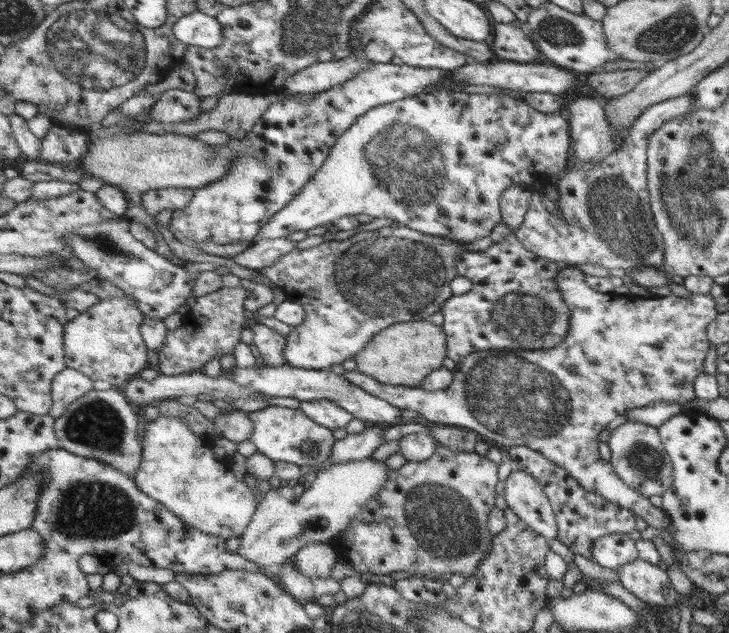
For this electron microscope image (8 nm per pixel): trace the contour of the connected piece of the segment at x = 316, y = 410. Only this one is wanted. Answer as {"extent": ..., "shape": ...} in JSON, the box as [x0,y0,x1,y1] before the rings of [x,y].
{"extent":[301,399,355,430],"shape":[[[328,399],[302,401],[301,409],[312,417],[312,420],[323,424],[332,430],[347,428],[348,424],[355,419],[352,412],[342,408],[339,404]]]}

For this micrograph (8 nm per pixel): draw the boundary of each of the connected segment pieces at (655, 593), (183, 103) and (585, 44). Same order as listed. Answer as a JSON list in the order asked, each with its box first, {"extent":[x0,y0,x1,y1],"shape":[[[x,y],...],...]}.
[{"extent":[616,559,685,609],"shape":[[[636,559],[619,566],[616,572],[620,585],[644,603],[670,609],[685,600],[674,590],[666,570],[658,565]]]},{"extent":[148,88,203,124],"shape":[[[173,88],[164,92],[148,117],[150,121],[178,124],[202,116],[203,97],[199,93]]]},{"extent":[525,1,619,75],"shape":[[[554,1],[544,4],[543,7],[534,10],[529,22],[525,25],[527,30],[535,38],[535,45],[544,53],[552,64],[587,75],[594,73],[598,66],[612,64],[619,58],[608,50],[602,23],[588,18],[586,14],[580,16],[562,8]]]}]

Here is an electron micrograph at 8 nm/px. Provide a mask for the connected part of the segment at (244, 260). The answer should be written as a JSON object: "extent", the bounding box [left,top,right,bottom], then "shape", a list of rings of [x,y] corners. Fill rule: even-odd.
{"extent":[231,238,298,271],"shape":[[[286,238],[264,239],[255,242],[252,248],[240,256],[231,258],[237,264],[260,271],[267,266],[275,265],[282,256],[297,249],[298,242]]]}

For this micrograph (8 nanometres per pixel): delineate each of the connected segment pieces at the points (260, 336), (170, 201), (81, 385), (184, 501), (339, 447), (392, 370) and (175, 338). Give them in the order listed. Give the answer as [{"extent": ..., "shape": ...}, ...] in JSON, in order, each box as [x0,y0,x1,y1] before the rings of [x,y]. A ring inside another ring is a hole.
[{"extent":[252,322,287,365],"shape":[[[260,322],[256,323],[252,330],[255,333],[254,342],[266,362],[264,365],[286,365],[287,336]]]},{"extent":[142,187,195,216],"shape":[[[176,187],[152,189],[144,195],[142,206],[154,216],[168,208],[173,208],[174,210],[186,209],[194,200],[195,191],[192,188]]]},{"extent":[51,367,94,420],"shape":[[[72,367],[61,372],[53,387],[55,404],[51,415],[56,420],[62,418],[71,404],[94,390],[94,381],[90,376]]]},{"extent":[135,415,259,540],"shape":[[[161,415],[156,420],[147,422],[147,435],[145,436],[144,459],[135,480],[143,492],[170,508],[176,516],[180,516],[186,524],[198,528],[212,536],[228,540],[228,538],[243,537],[248,526],[259,511],[258,496],[246,484],[246,480],[238,478],[236,472],[231,470],[230,464],[220,460],[214,452],[216,437],[200,436],[188,421],[182,417],[169,417]]]},{"extent":[331,427,385,464],"shape":[[[368,427],[362,434],[348,434],[347,437],[337,440],[334,453],[332,453],[331,464],[344,464],[347,462],[360,462],[362,460],[372,459],[374,452],[384,444],[385,432],[384,428]]]},{"extent":[355,318,449,387],"shape":[[[429,318],[419,321],[408,321],[393,324],[390,328],[380,331],[368,346],[355,356],[356,369],[364,374],[373,376],[384,384],[393,384],[405,387],[422,387],[428,375],[444,367],[444,360],[449,357],[449,342],[447,332],[443,327],[432,323]]]},{"extent":[158,284,251,375],"shape":[[[242,284],[239,287],[222,287],[197,299],[190,312],[183,317],[181,327],[169,331],[166,343],[159,351],[158,371],[165,375],[179,375],[204,371],[204,366],[219,356],[235,354],[242,343],[242,332],[248,327],[247,300],[251,292]]]}]

